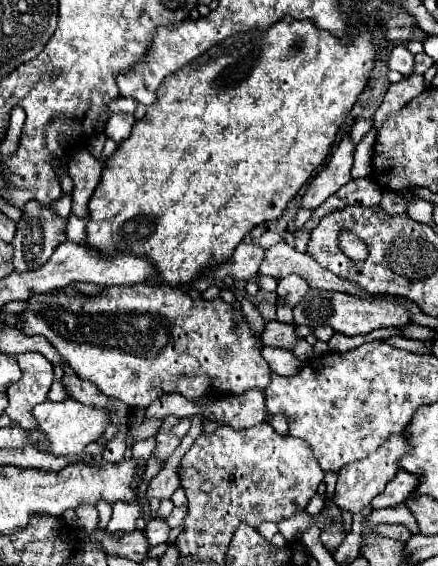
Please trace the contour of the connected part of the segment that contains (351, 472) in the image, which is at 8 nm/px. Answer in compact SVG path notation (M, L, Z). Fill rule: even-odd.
M396 434L394 438L390 438L388 442L384 442L376 452L372 452L368 458L352 462L348 466L344 466L338 472L338 482L336 482L336 492L334 492L334 504L340 510L348 510L352 514L362 512L376 494L380 494L386 486L386 482L396 474L398 470L398 460L410 452L408 440L404 438L404 434Z

